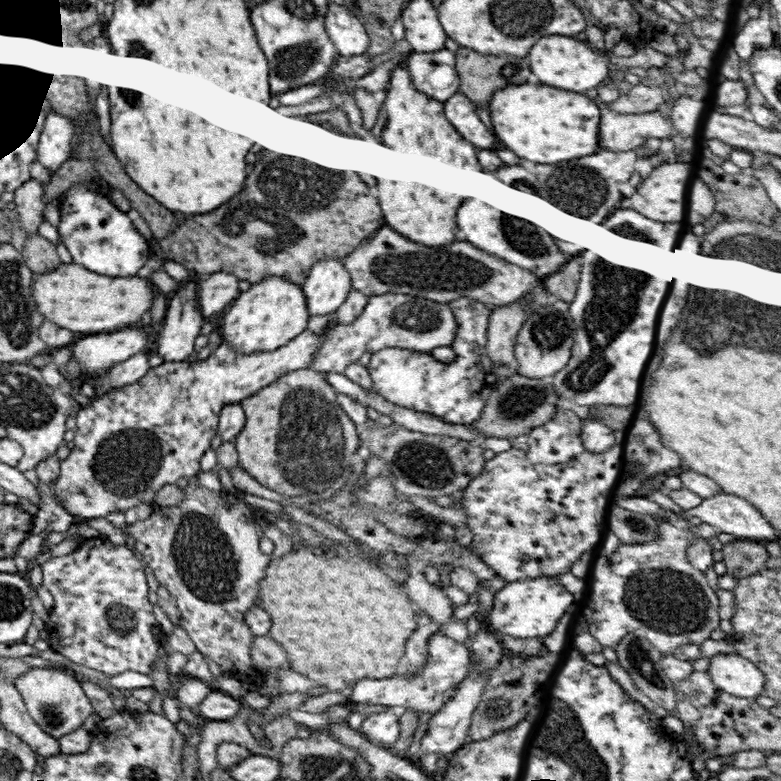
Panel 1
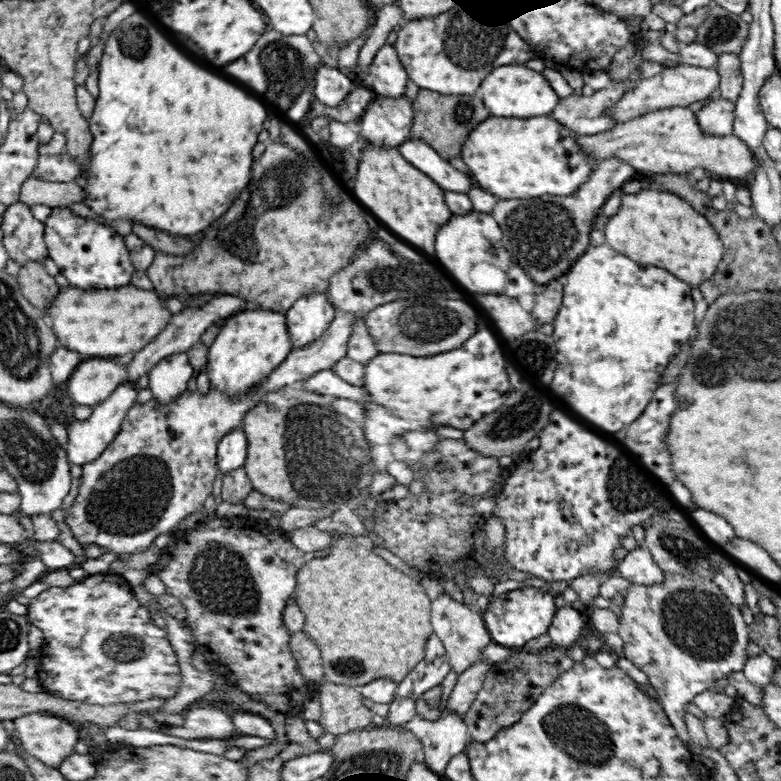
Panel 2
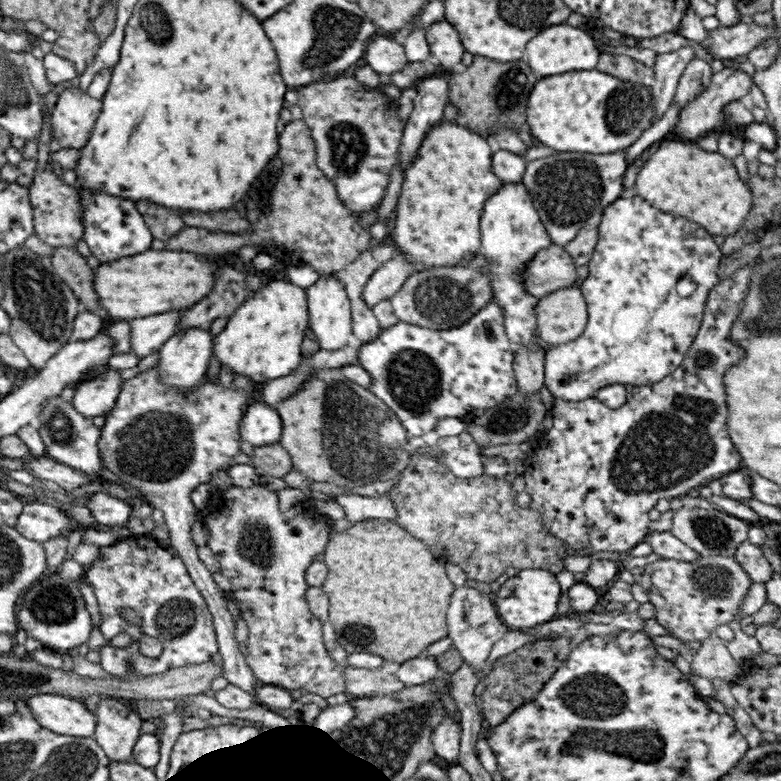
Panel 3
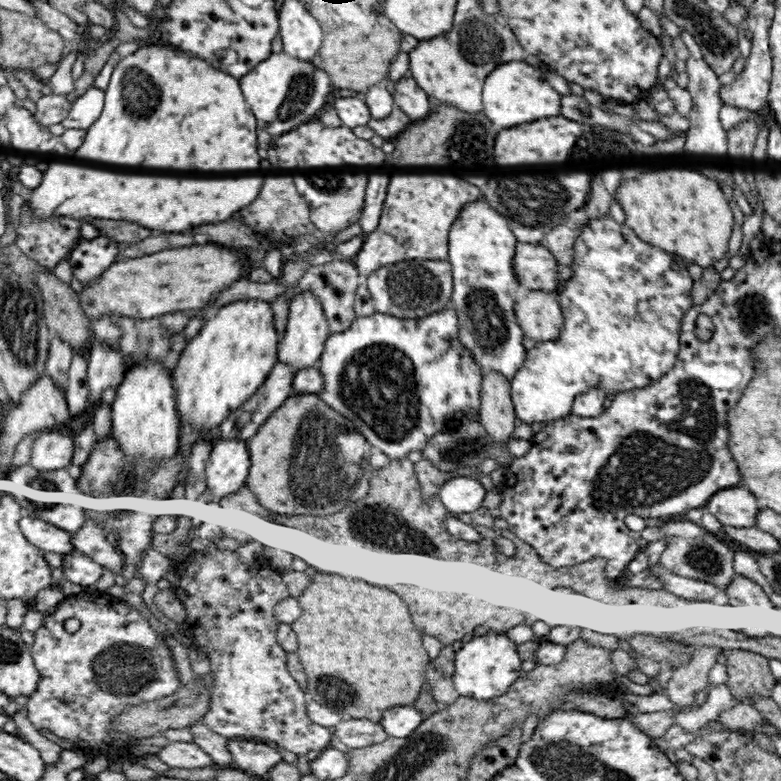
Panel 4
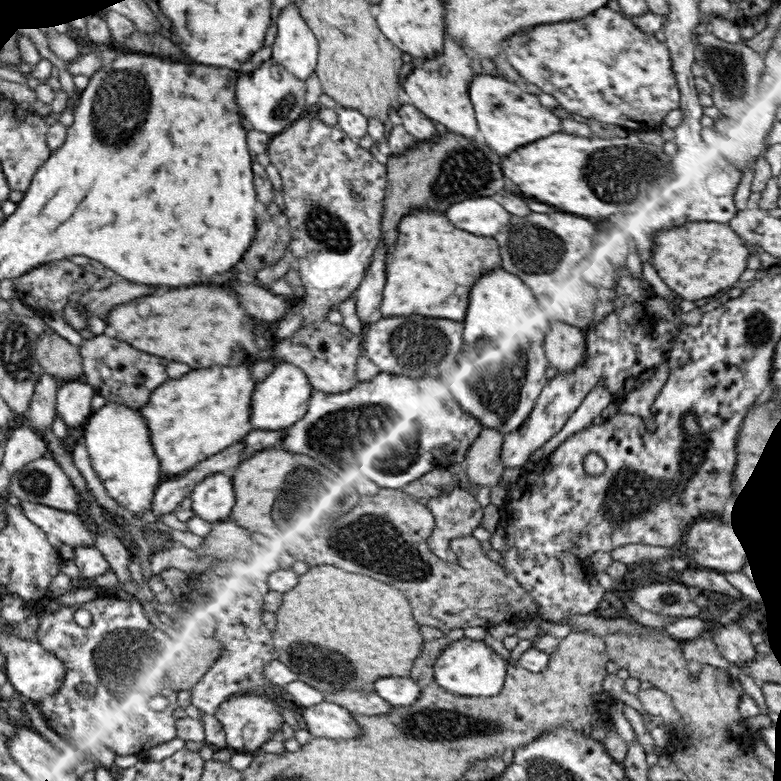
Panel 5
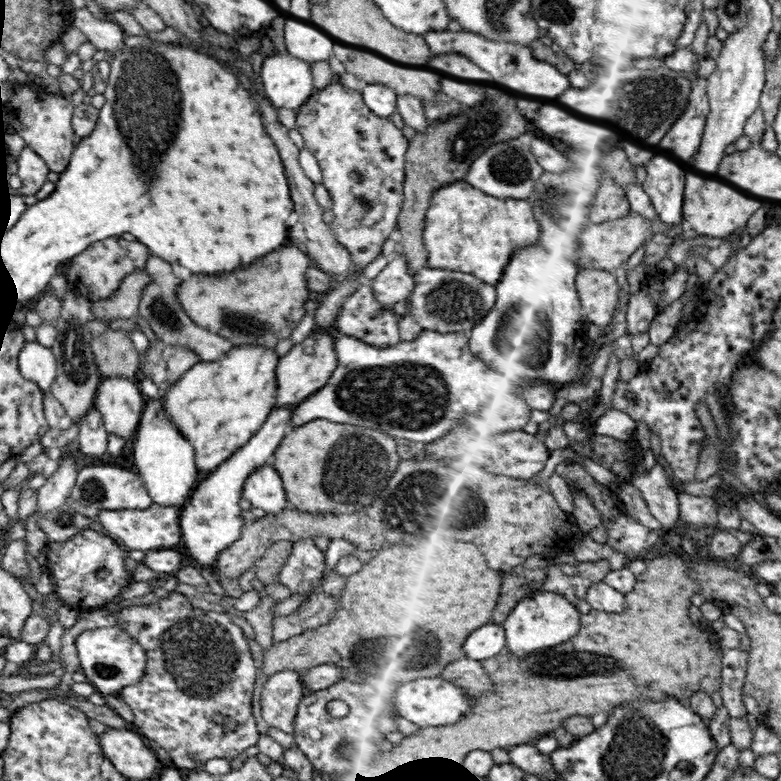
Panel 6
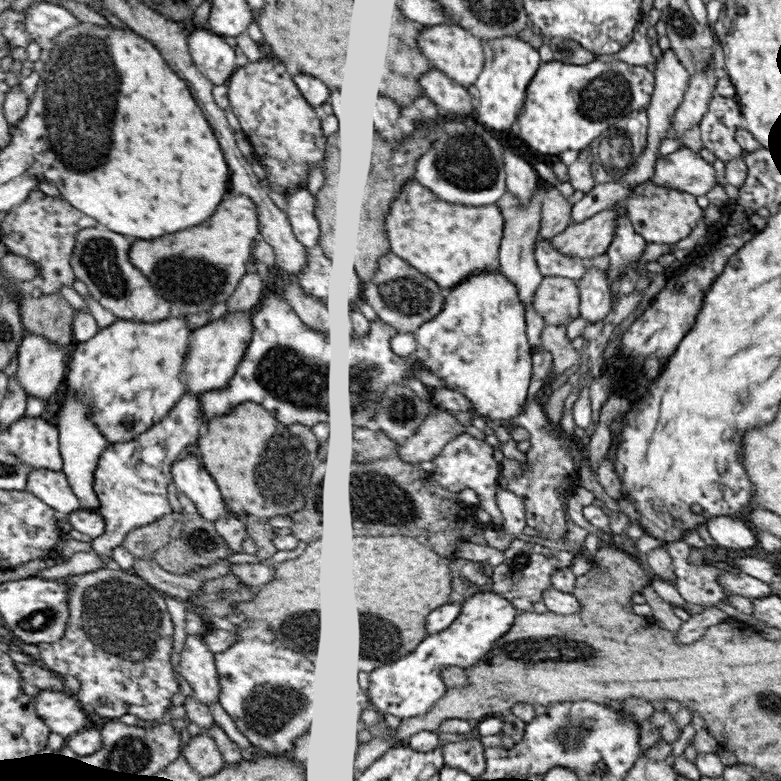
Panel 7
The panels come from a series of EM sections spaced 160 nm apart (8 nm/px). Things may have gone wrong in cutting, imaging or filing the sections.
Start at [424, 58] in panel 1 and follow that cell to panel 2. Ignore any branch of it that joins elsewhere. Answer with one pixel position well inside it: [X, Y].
[387, 121]

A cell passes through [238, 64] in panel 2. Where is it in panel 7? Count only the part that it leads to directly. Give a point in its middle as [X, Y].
[213, 56]

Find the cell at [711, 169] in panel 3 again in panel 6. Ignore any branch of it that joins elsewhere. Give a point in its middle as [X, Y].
[718, 193]

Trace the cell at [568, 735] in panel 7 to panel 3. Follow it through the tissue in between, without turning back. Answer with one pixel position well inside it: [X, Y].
[616, 725]

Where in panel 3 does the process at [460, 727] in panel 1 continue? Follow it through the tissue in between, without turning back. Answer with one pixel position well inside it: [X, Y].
[446, 738]

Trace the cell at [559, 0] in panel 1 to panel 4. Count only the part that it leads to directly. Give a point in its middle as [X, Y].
[452, 68]

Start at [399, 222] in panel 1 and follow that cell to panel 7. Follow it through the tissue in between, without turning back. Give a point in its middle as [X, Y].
[446, 242]

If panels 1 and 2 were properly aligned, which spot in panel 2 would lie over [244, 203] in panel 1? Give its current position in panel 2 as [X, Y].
[237, 209]

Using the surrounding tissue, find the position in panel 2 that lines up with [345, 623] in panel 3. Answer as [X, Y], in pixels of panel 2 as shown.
[338, 657]

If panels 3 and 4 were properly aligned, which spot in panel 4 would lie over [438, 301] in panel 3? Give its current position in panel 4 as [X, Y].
[412, 289]

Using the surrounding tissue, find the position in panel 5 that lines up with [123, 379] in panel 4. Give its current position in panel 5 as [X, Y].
[112, 394]

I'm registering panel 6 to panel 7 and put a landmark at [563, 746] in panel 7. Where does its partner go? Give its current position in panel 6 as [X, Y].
[628, 769]

